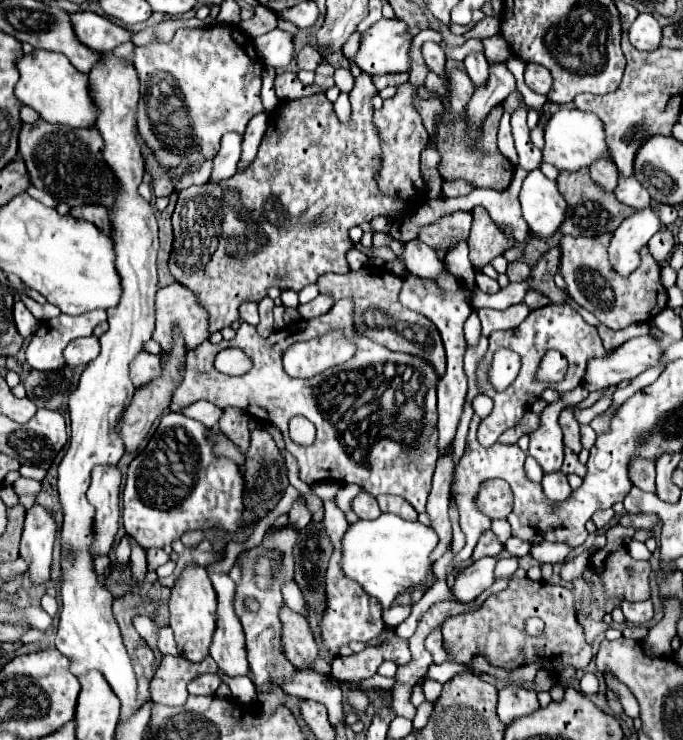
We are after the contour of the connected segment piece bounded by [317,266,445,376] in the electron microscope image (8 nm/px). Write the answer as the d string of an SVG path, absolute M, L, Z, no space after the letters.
M363 266L357 272L323 274L317 280L317 284L323 294L331 294L335 300L345 298L345 296L355 300L355 324L357 324L359 332L363 332L367 338L387 346L389 350L421 356L433 364L433 368L437 370L439 376L443 376L445 348L443 348L439 330L431 324L431 320L425 320L425 316L421 312L411 312L409 308L403 308L399 304L399 288L401 288L399 276L391 274L385 268L379 268L373 272L373 270L367 270L367 266Z

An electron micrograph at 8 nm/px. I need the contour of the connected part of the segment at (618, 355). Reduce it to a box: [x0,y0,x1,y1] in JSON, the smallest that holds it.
[583,336,661,392]

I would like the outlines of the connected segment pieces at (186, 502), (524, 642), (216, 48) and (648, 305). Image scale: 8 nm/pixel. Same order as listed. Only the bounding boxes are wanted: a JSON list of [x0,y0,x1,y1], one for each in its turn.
[[123,412,243,548],[443,576,593,672],[133,24,263,170],[559,234,667,328]]

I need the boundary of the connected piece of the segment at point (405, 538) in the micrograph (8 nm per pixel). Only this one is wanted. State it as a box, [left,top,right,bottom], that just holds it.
[341,514,439,610]

